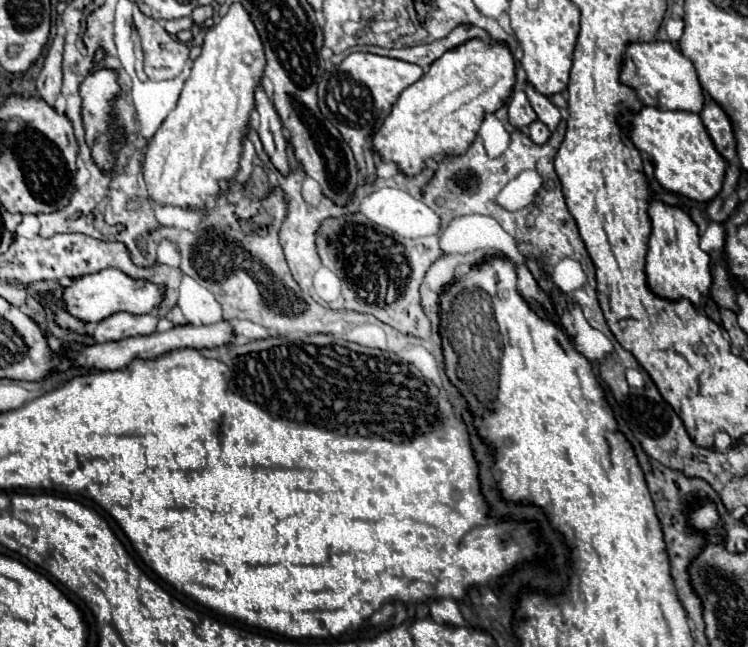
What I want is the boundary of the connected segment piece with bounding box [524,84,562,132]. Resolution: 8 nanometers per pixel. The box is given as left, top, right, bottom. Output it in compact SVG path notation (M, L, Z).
M526 84L526 88L524 88L524 92L528 94L528 98L530 98L530 104L532 104L532 108L534 108L534 112L536 112L536 116L538 116L538 120L540 122L544 122L552 132L558 128L558 124L560 124L560 120L562 120L562 112L546 98L546 96L542 96L542 94L538 94L530 84Z

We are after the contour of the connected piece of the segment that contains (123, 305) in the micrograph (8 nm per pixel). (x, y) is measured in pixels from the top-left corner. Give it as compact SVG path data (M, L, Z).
M110 268L80 276L62 290L62 302L66 312L70 312L74 318L82 322L100 322L102 318L120 310L130 314L148 314L160 304L160 300L162 300L162 290L156 288L154 284L144 280L134 280L122 274L120 270L110 270Z

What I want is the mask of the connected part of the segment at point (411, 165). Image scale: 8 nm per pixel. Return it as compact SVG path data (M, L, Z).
M470 38L446 50L418 82L398 96L390 114L372 136L374 154L382 162L394 162L404 176L420 174L426 168L426 160L466 154L484 116L488 112L494 114L510 100L514 82L516 62L504 42Z

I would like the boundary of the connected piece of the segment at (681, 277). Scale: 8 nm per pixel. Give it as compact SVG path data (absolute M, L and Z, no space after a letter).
M650 198L648 216L652 222L646 258L646 276L650 288L662 298L668 300L688 298L694 306L702 306L712 284L712 274L710 274L710 256L698 246L700 236L696 224L682 208L668 206L656 198Z

